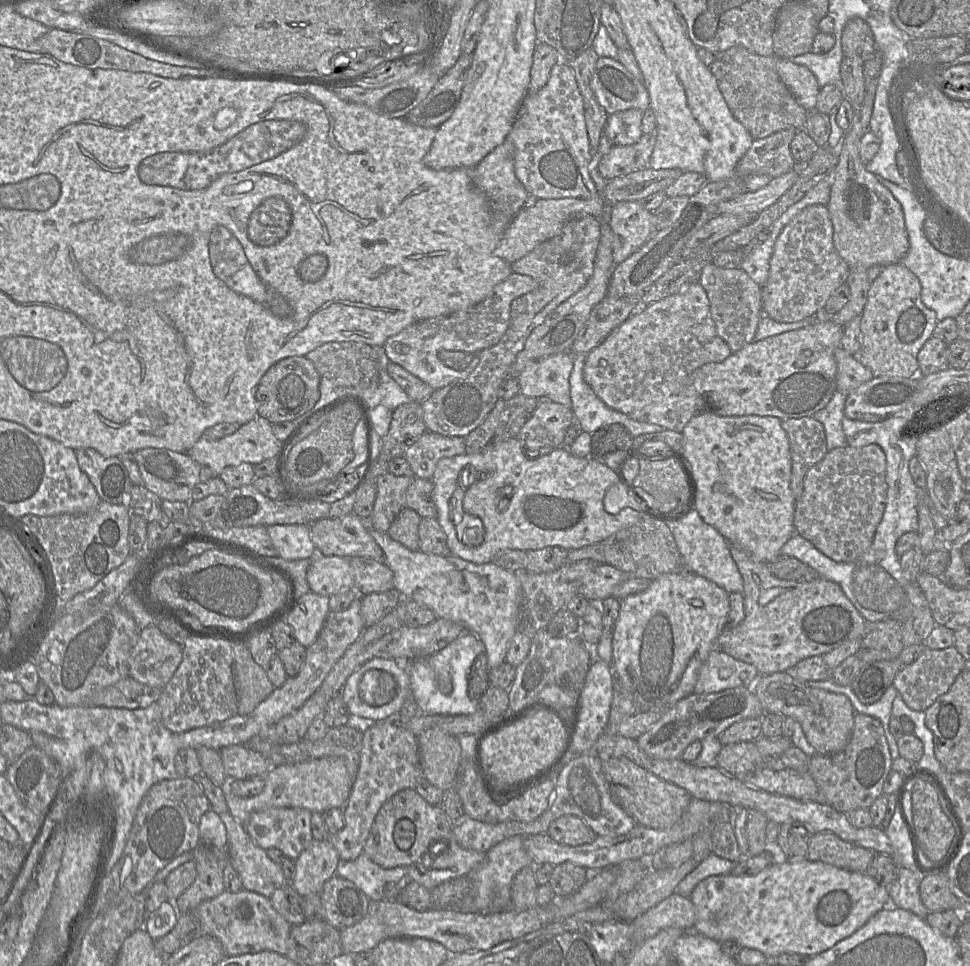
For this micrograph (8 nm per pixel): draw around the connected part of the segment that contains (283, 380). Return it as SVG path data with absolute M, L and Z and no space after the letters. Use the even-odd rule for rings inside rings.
M292 356L278 361L267 370L256 388L257 415L271 424L296 420L318 402L320 380L319 373L305 356Z

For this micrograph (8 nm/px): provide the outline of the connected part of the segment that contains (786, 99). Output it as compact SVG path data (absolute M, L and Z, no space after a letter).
M741 45L715 54L710 66L719 89L733 116L745 127L753 140L762 139L781 130L795 127L804 129L809 111L798 104L776 70L776 56L760 56Z

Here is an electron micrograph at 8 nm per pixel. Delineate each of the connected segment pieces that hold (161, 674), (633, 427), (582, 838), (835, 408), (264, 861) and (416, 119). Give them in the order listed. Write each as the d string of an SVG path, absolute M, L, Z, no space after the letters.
M154 625L144 628L129 655L129 676L138 682L164 688L183 658L182 645Z
M586 355L574 356L574 365L569 377L571 410L584 432L593 434L596 430L611 424L623 425L634 437L664 430L657 424L639 422L608 407L585 382L583 368Z
M564 815L554 820L547 834L557 843L566 846L589 844L597 838L592 828L574 815Z
M835 391L828 404L813 415L824 427L827 451L848 445L842 428L846 397L847 395Z
M229 812L219 814L227 830L227 852L229 864L239 874L242 881L242 889L256 892L267 898L287 882L282 867L275 863L267 854L267 851L258 846L240 824Z
M461 54L456 63L442 76L429 95L404 119L423 128L438 128L457 107L472 54Z

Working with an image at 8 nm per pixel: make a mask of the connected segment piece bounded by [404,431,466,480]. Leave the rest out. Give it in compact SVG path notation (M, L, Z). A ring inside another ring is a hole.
M426 431L406 450L404 457L414 477L431 480L440 459L464 454L465 447L465 437Z

